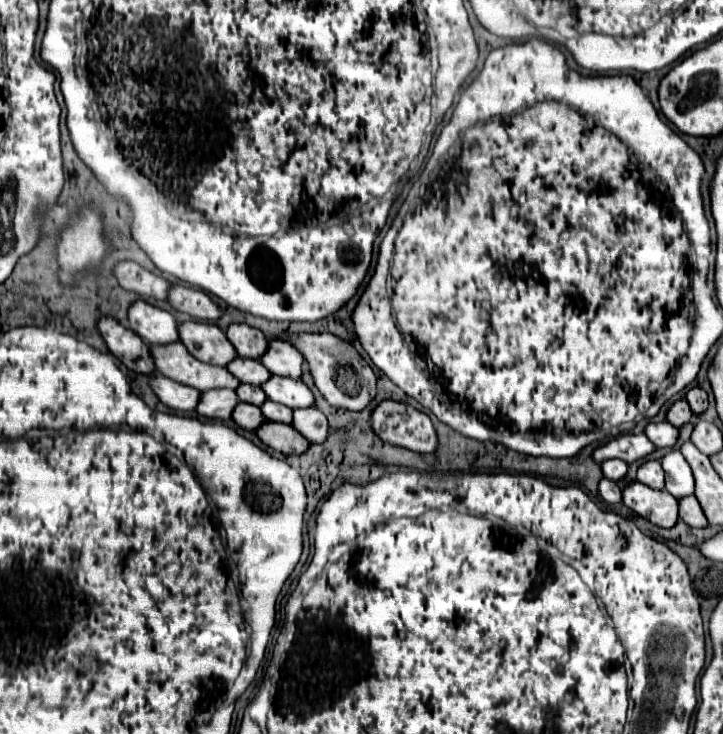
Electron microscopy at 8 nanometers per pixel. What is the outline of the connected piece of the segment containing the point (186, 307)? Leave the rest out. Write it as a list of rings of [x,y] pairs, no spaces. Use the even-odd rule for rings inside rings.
[[[180,284],[170,286],[168,304],[174,310],[190,314],[196,320],[216,320],[222,314],[220,308],[202,290],[192,290]]]

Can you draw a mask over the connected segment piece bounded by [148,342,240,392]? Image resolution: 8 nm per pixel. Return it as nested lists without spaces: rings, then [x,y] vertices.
[[[170,342],[170,344],[148,344],[150,356],[154,360],[154,366],[160,374],[166,374],[168,378],[192,386],[200,392],[212,390],[212,388],[238,388],[238,378],[234,378],[226,368],[212,366],[206,362],[200,362],[194,358],[182,342]]]

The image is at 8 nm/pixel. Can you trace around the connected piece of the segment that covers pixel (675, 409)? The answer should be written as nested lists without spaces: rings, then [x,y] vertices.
[[[686,400],[674,402],[674,404],[670,406],[668,414],[666,414],[666,420],[668,420],[672,426],[676,426],[676,428],[680,428],[682,424],[686,424],[690,418],[692,418],[692,410],[690,410],[690,406],[688,406]]]

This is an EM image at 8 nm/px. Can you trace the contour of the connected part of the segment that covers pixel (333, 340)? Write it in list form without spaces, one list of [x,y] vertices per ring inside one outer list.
[[[320,332],[320,334],[278,334],[276,338],[290,342],[308,362],[308,370],[312,374],[312,380],[320,394],[328,400],[328,404],[336,408],[348,408],[348,410],[362,410],[368,406],[368,402],[376,396],[376,376],[372,368],[366,364],[366,360],[356,352],[356,348],[330,334],[330,332]]]

